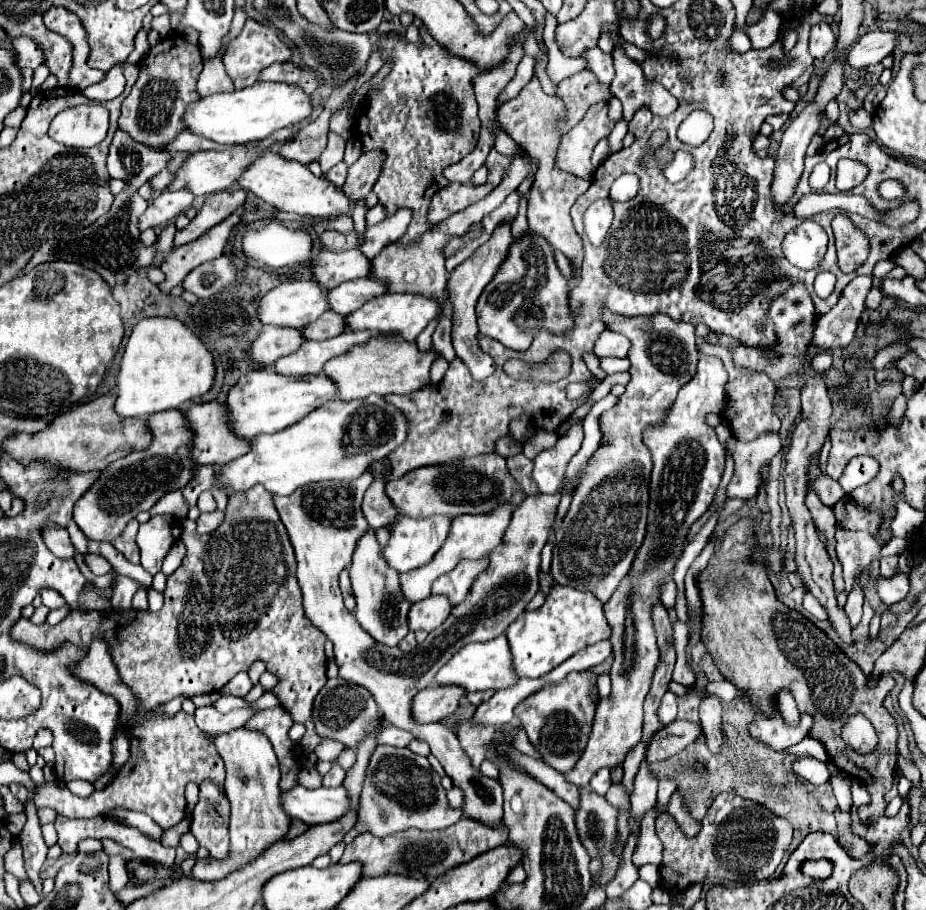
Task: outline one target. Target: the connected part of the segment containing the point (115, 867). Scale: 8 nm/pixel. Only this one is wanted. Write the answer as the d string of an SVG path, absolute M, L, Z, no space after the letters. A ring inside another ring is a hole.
M110 856L108 872L109 888L116 894L126 886L129 879L125 862L121 856Z

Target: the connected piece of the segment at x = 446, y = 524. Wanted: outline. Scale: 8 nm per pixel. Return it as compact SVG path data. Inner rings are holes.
M401 517L397 525L391 531L391 539L387 547L383 547L383 557L385 561L397 569L399 573L407 573L411 569L427 565L431 557L439 551L439 545L443 545L447 537L447 529L451 529L451 517L425 517L425 519L411 519L411 517Z

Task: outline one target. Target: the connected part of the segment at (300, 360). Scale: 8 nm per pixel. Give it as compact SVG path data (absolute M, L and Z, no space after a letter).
M345 331L333 339L327 341L305 341L301 349L287 357L279 357L275 361L275 371L283 375L319 375L323 373L323 365L331 357L339 357L339 353L347 353L347 349L353 349L355 345L363 345L363 341L369 341L371 333L359 331L351 333Z

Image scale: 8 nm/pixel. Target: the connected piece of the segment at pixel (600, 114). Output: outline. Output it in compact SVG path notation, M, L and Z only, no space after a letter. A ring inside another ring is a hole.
M601 101L591 105L583 121L575 125L567 135L563 135L555 157L555 167L569 171L581 179L591 179L593 149L601 139L609 137L613 127L615 121L607 115L607 103Z

